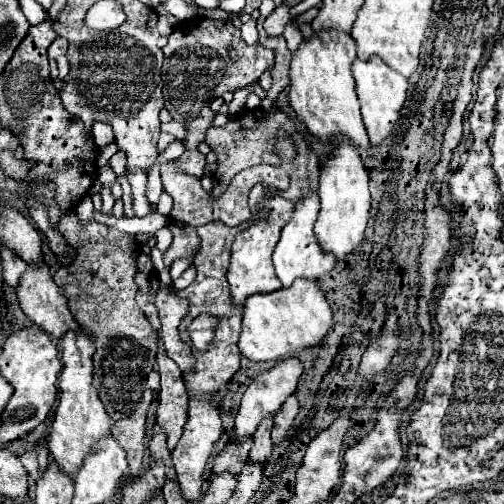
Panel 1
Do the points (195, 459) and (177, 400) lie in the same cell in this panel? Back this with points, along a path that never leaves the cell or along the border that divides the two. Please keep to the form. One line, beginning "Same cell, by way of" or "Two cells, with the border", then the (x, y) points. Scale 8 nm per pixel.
Two cells, with the border (171, 451), (175, 449), (175, 446), (177, 446), (177, 442), (179, 442), (180, 437), (183, 435), (183, 428), (187, 423), (189, 395)

